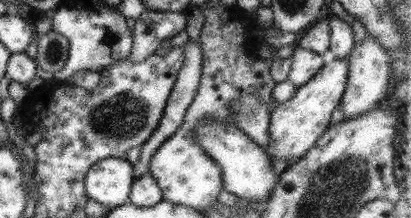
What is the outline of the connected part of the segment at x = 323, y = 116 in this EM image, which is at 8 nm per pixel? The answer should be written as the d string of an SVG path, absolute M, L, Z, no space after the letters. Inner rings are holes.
M346 59L325 62L313 77L295 90L295 95L289 101L272 106L268 125L270 142L265 151L278 173L293 163L296 157L300 158L327 129L331 111L337 109L343 95L347 76Z

